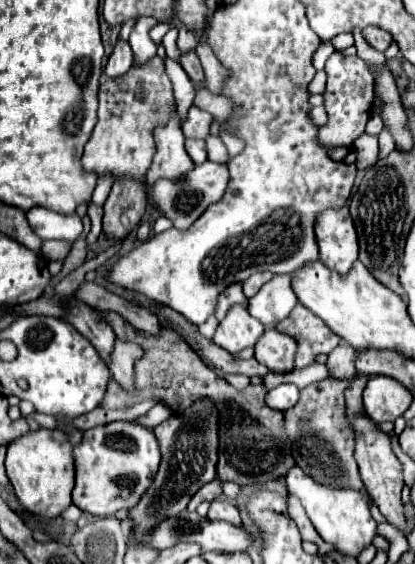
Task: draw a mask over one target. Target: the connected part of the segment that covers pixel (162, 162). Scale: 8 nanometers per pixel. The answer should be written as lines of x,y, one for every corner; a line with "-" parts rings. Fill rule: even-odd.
176,105
174,111
170,113
168,123
154,129
154,139
156,139
156,155
150,173
146,175
148,185
152,185
160,177
178,179
194,167
192,159
184,149
184,135
180,129
180,115
176,111

